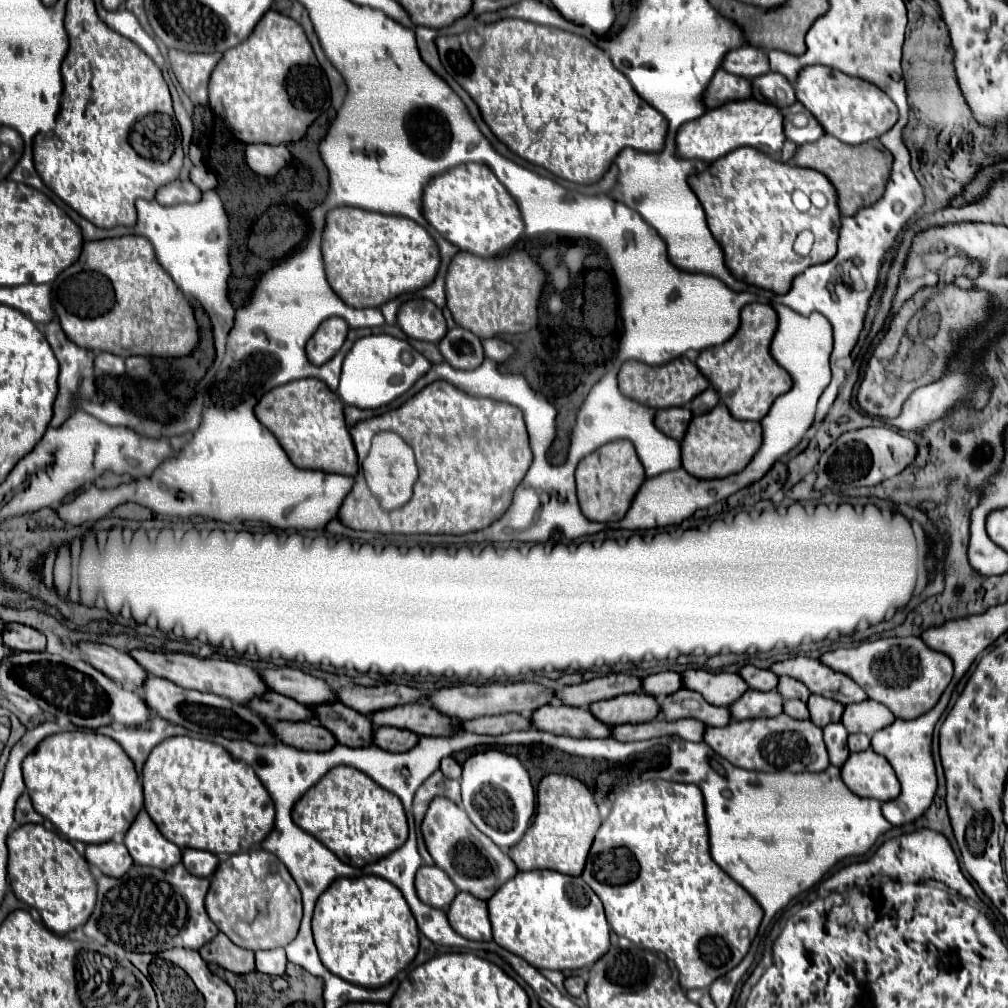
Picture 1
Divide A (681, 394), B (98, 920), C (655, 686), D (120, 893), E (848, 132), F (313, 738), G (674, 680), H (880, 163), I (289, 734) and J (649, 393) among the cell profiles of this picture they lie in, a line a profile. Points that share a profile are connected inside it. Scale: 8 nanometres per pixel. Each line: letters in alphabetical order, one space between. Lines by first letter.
A J
B D
C G
E
F I
H

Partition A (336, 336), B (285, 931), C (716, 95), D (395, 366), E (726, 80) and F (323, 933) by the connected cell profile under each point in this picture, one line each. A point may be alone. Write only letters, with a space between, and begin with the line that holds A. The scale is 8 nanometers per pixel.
A
B
C E
D
F

